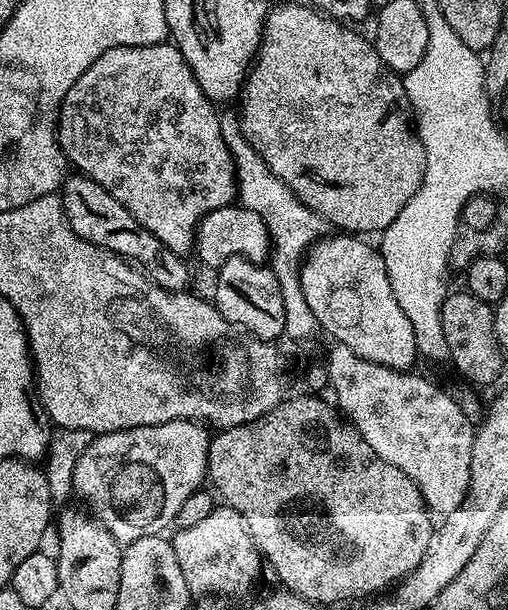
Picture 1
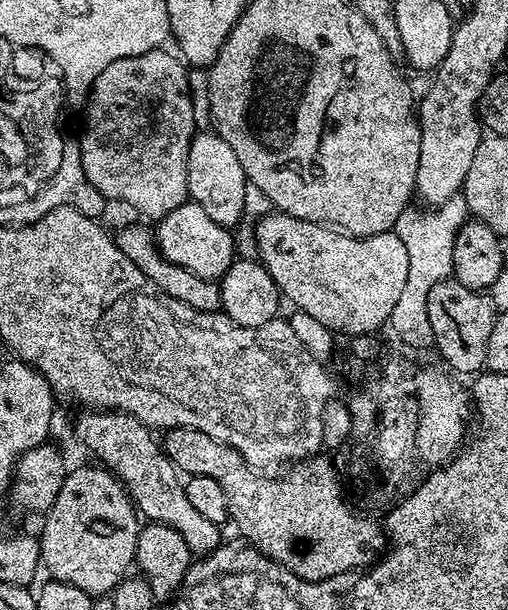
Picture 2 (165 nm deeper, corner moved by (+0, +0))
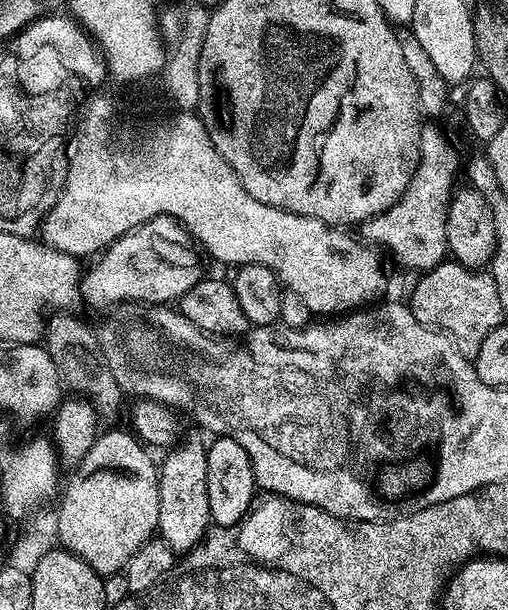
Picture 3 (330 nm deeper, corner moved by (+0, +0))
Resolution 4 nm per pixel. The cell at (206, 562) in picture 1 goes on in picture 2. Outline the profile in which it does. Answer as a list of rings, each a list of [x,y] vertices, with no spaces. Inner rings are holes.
[[[88,410],[85,416],[76,420],[76,436],[97,456],[99,463],[109,472],[120,477],[125,488],[130,490],[130,495],[139,511],[148,515],[147,519],[153,524],[165,524],[182,534],[186,546],[192,551],[193,557],[199,558],[213,552],[222,542],[221,525],[210,522],[210,518],[202,518],[194,506],[190,506],[190,498],[186,498],[184,484],[179,480],[178,469],[171,458],[164,453],[161,441],[154,437],[153,429],[146,427],[131,412],[117,412],[115,410]]]

